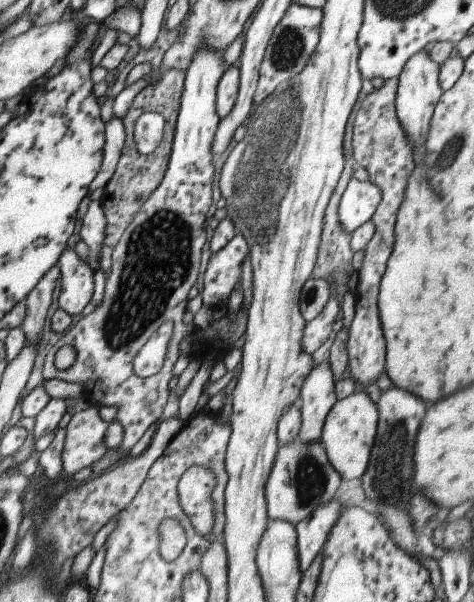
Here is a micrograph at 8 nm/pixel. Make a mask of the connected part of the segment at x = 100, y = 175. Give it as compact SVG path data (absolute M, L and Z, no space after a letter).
M112 115L110 120L104 123L104 145L101 165L99 171L97 171L95 177L93 177L93 181L89 183L89 193L95 191L95 189L101 189L101 187L104 188L111 175L113 175L124 139L125 132L122 121L115 119L115 115Z

